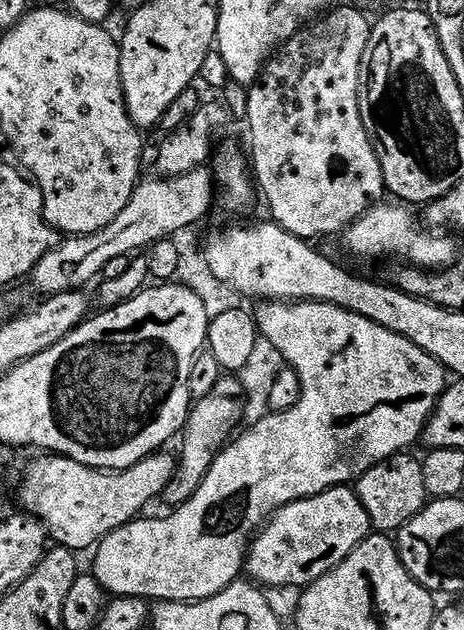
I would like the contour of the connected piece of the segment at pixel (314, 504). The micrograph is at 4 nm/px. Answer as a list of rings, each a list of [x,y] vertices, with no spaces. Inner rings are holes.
[[[350,486],[331,488],[307,500],[285,504],[265,524],[266,529],[254,536],[254,544],[248,548],[250,565],[262,580],[287,583],[301,590],[340,566],[372,528],[370,515],[359,502],[357,491]]]

